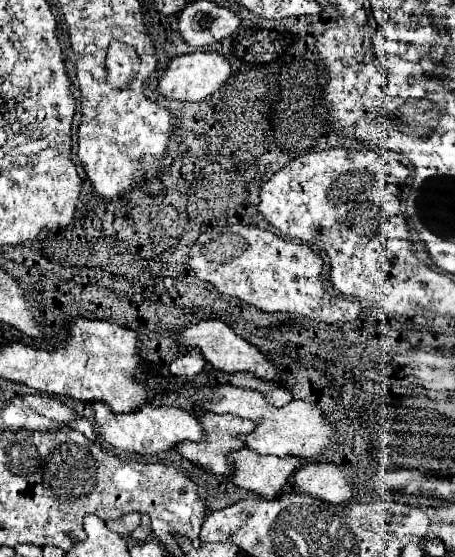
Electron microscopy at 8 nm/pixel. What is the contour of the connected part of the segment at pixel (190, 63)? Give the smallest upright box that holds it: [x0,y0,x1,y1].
[157,52,231,102]

